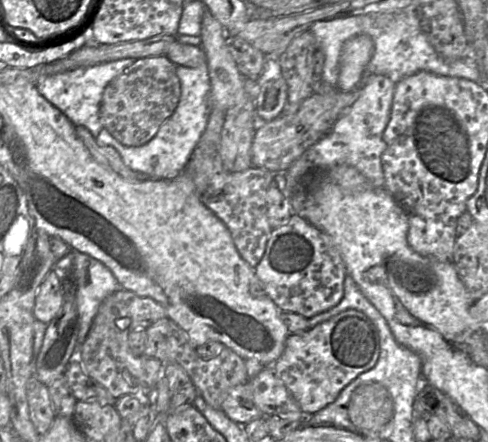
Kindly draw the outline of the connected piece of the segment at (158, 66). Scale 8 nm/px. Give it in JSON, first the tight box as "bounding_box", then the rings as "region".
{"bounding_box":[100,55,180,146],"region":[[[165,55],[136,59],[103,92],[100,119],[104,128],[126,146],[149,142],[173,114],[180,98],[176,65]]]}

